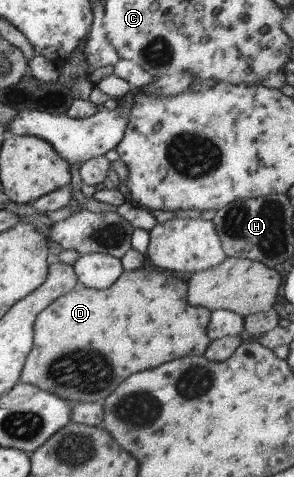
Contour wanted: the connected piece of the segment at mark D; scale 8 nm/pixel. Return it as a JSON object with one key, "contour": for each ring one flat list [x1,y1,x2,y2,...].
{"contour":[[140,268,123,271,115,284,107,290,89,290,79,282,75,290,61,295,43,312,37,314,31,350,27,353,18,382,29,383,41,390,53,392,59,398,75,402,103,402,107,392,113,392,129,374,155,368,163,362,181,356,201,356,210,343,206,335,211,313,205,307,193,308,185,302,187,286,183,280,159,272]]}

